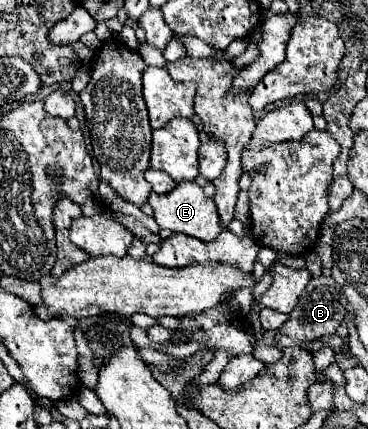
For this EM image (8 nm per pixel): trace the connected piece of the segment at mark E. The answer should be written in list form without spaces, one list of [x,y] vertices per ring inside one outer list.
[[[181,181],[167,195],[151,193],[149,205],[155,211],[155,221],[159,223],[161,229],[169,229],[173,233],[185,233],[185,235],[191,235],[191,237],[201,239],[201,241],[213,241],[221,233],[217,205],[213,199],[205,197],[203,189],[195,181]]]

